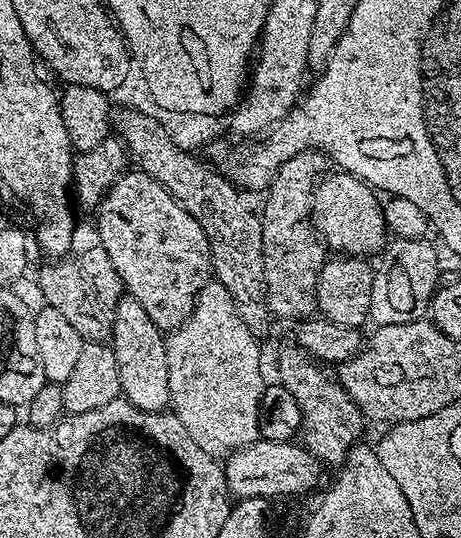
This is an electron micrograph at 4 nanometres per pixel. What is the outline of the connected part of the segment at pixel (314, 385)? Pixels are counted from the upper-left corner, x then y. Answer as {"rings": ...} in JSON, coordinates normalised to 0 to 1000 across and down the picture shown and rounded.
{"rings":[[[629,638],[605,656],[603,714],[636,727],[636,742],[653,757],[653,825],[703,864],[742,866],[753,840],[781,818],[792,792],[787,766],[766,749],[733,699],[707,693],[703,680],[655,641]]]}

